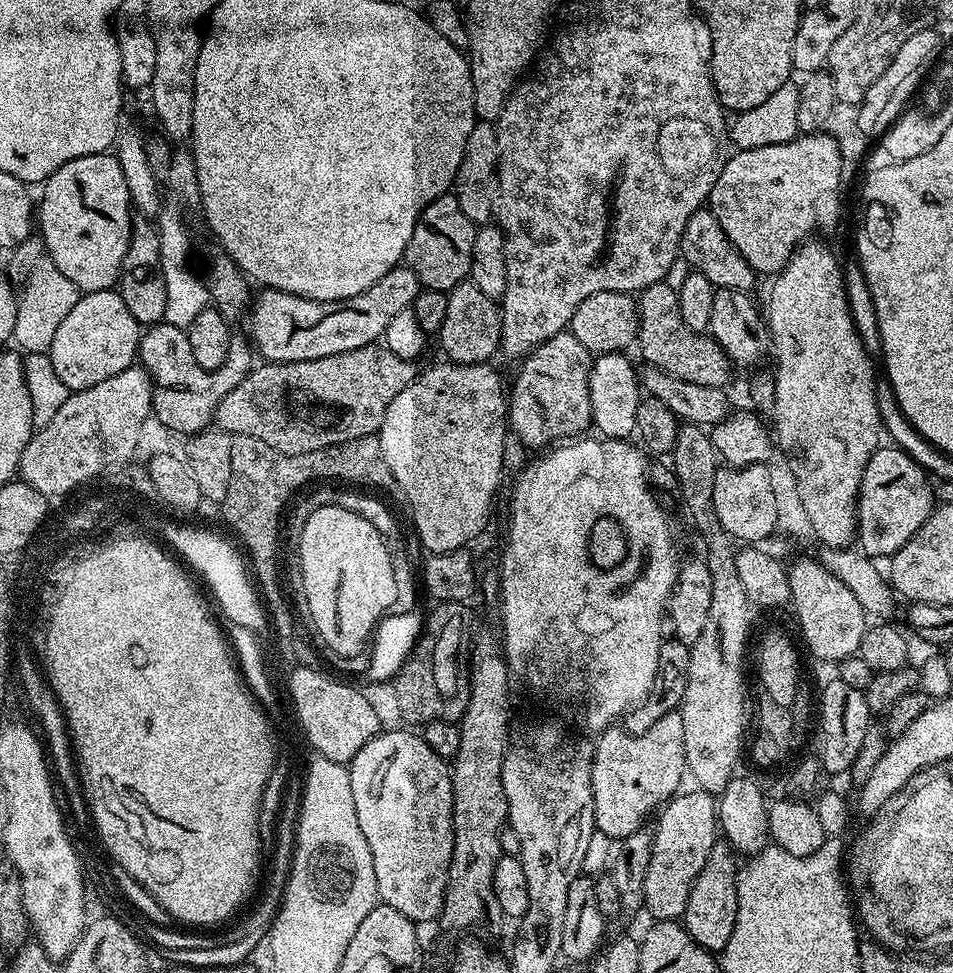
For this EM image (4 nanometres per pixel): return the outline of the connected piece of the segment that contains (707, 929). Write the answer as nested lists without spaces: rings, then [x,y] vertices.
[[[717,842],[710,850],[700,873],[694,878],[686,898],[686,910],[682,917],[684,928],[708,952],[723,953],[728,933],[736,917],[736,873],[738,860],[727,843]]]

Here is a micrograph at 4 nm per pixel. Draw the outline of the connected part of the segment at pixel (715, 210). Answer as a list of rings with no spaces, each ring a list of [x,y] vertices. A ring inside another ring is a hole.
[[[827,131],[809,132],[807,134],[796,135],[792,140],[786,141],[785,144],[758,146],[754,149],[739,149],[733,151],[729,155],[726,166],[722,166],[722,174],[718,174],[718,182],[714,182],[714,190],[710,190],[708,195],[707,207],[714,214],[714,218],[718,218],[718,226],[722,226],[722,230],[726,230],[726,238],[730,238],[730,242],[734,242],[734,246],[738,250],[738,254],[742,254],[742,258],[746,258],[746,262],[750,262],[750,266],[757,274],[775,274],[781,272],[788,264],[788,259],[793,256],[797,248],[809,239],[819,228],[832,228],[840,220],[840,179],[844,176],[844,156],[840,153],[840,144],[834,137],[828,136]]]

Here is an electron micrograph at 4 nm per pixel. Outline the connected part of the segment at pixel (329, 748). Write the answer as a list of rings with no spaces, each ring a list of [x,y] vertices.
[[[319,667],[292,668],[286,691],[293,695],[296,707],[295,719],[308,739],[315,755],[325,756],[339,764],[351,764],[354,754],[370,742],[382,725],[375,714],[376,704],[368,701],[356,688],[343,684],[340,680],[331,680],[320,673]]]

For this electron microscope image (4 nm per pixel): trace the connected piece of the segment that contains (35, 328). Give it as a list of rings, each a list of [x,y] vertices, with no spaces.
[[[47,256],[39,257],[30,268],[27,284],[23,287],[17,301],[15,328],[12,331],[13,343],[25,353],[47,352],[54,340],[55,331],[62,319],[80,301],[80,288],[62,274]]]

